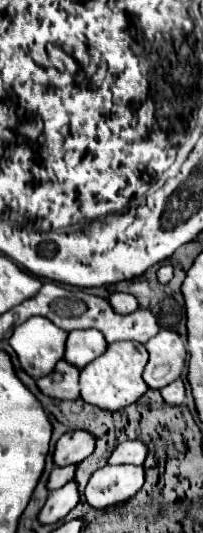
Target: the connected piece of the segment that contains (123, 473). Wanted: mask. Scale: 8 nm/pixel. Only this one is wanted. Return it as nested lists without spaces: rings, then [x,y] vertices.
[[[109,464],[91,476],[85,488],[85,498],[93,508],[107,508],[133,498],[135,492],[141,490],[143,482],[145,482],[143,466]]]

